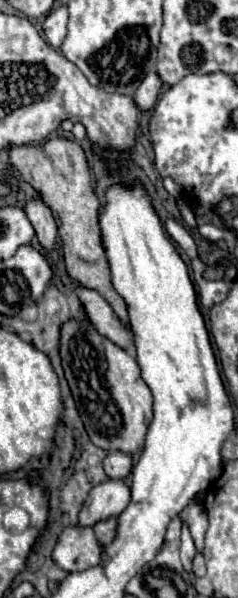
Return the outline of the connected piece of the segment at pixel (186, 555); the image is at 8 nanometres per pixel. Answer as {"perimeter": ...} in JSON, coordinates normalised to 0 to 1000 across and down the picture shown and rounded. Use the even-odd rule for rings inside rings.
{"perimeter":[[[773,876],[765,880],[765,913],[756,913],[756,936],[765,936],[765,946],[782,957],[807,957],[807,933],[824,926],[824,913],[815,913],[815,903],[798,896],[798,886],[790,880]]]}

